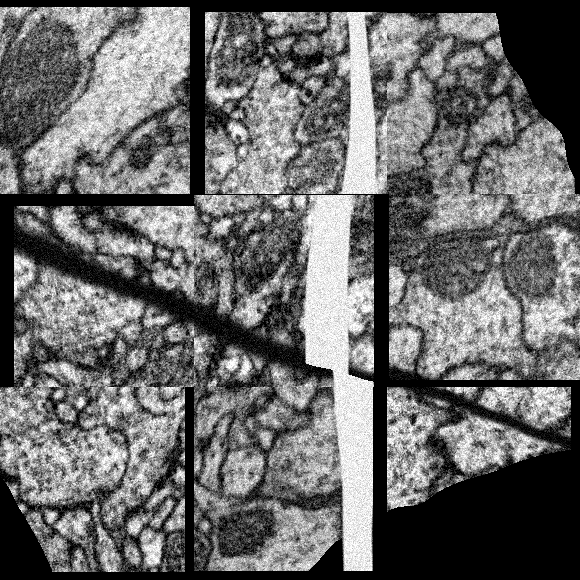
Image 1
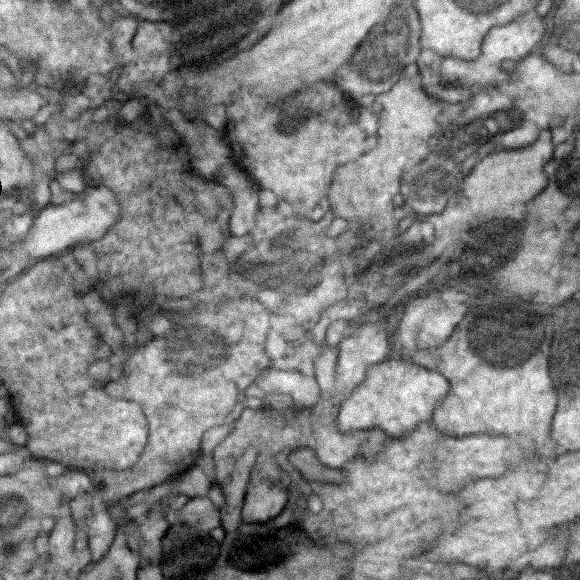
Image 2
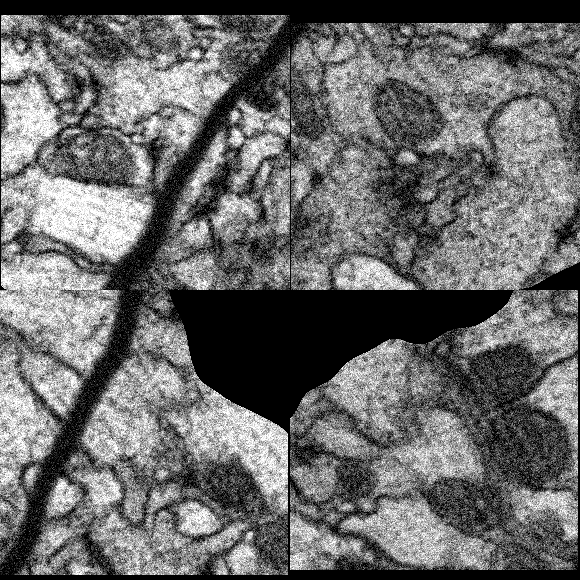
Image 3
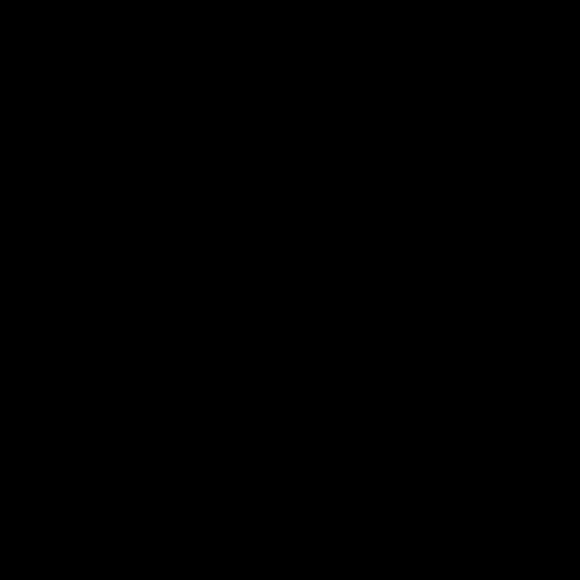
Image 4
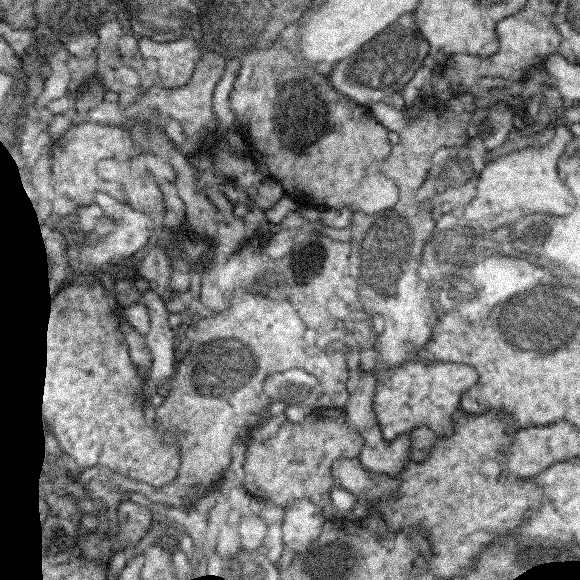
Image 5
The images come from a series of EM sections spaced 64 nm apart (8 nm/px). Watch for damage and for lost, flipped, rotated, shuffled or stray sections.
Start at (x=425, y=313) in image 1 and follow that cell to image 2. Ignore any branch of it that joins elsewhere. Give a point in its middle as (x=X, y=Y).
(x=496, y=360)

